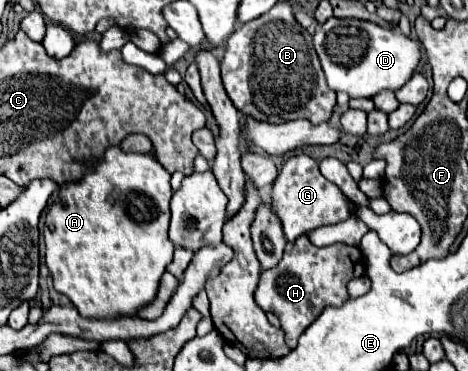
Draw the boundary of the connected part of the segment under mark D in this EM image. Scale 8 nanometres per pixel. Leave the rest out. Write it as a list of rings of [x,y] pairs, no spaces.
[[[330,18],[328,22],[320,24],[314,34],[314,48],[318,52],[318,58],[322,62],[328,86],[334,92],[348,92],[350,98],[372,98],[374,94],[382,90],[398,90],[404,82],[412,78],[412,74],[418,68],[420,62],[420,42],[404,36],[400,30],[382,28],[370,20],[358,20],[358,18]]]

